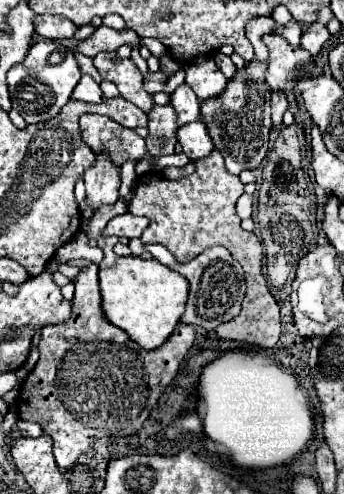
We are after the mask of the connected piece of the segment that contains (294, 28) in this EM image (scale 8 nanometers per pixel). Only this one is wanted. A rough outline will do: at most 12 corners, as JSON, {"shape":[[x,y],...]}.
{"shape":[[294,18],[282,36],[294,47],[300,45],[301,26]]}

